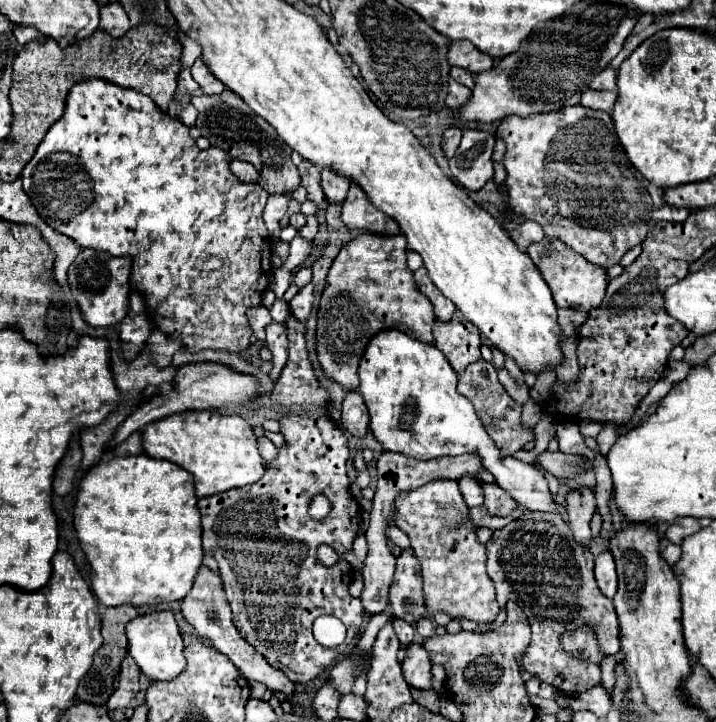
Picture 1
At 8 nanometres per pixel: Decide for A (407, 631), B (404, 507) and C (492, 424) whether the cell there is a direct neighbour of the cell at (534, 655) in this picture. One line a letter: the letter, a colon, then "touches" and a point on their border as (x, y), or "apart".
A: apart
B: touches (491, 578)
C: apart

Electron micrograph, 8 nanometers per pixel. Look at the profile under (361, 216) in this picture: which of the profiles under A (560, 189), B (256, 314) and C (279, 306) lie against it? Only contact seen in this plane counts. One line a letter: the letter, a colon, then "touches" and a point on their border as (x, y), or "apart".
A: apart
B: apart
C: apart

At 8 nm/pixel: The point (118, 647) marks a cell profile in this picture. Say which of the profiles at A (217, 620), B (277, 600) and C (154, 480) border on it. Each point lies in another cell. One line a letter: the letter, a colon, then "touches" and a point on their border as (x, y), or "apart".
A: apart
B: apart
C: touches (122, 605)

